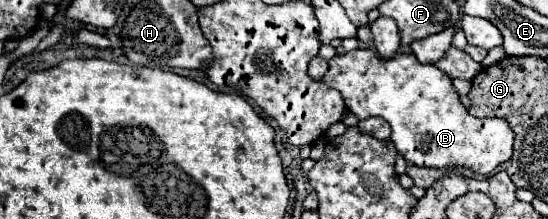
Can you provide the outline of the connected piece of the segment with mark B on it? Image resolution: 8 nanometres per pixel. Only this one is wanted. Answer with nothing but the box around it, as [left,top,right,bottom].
[323,49,513,173]

